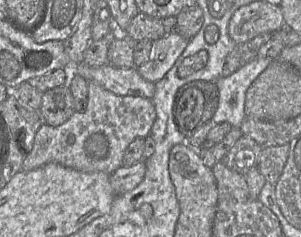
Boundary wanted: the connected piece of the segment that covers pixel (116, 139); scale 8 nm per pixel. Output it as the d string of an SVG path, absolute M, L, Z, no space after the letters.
M88 82L88 104L83 113L76 112L62 125L52 127L46 123L37 131L31 151L24 159L22 170L30 171L49 163L83 172L112 174L122 166L129 144L138 137L150 135L156 119L151 99L139 96L119 96Z

